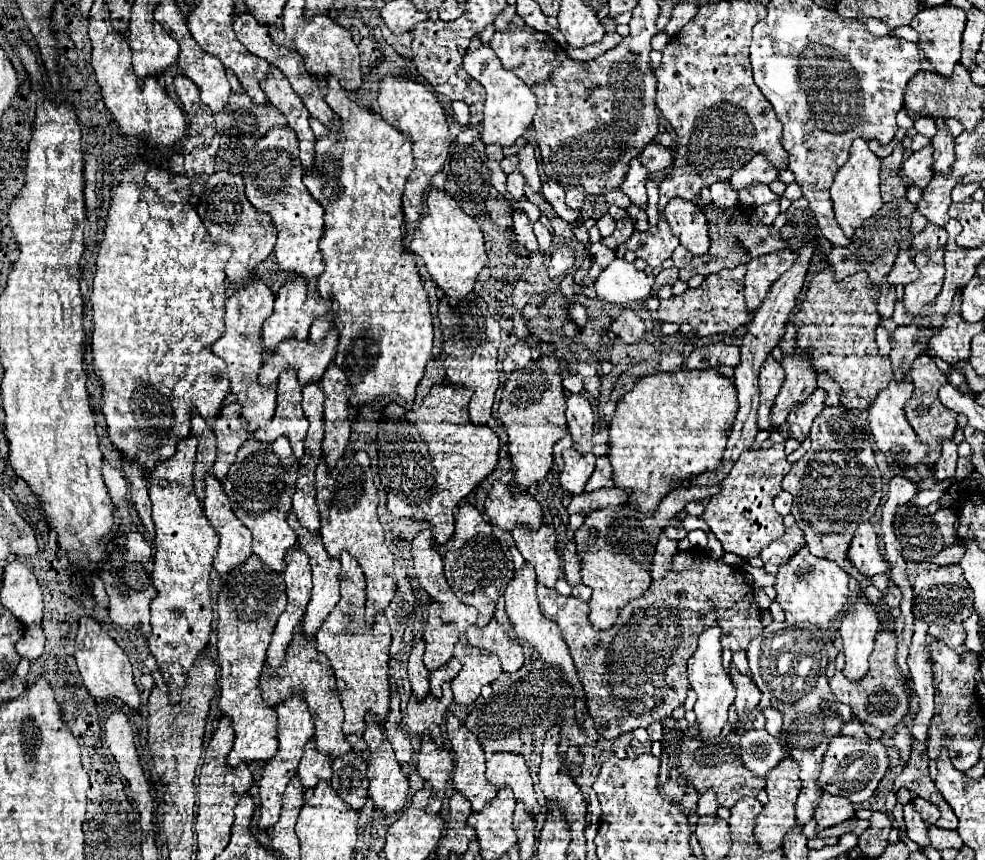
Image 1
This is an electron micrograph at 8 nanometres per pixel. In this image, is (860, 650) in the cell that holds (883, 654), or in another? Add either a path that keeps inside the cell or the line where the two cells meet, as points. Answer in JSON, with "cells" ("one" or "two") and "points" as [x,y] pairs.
{"cells":"two","points":[[842,671],[844,676],[852,682],[859,682],[862,678],[865,678],[865,675],[868,674],[869,657],[874,651],[876,636],[881,631]]}

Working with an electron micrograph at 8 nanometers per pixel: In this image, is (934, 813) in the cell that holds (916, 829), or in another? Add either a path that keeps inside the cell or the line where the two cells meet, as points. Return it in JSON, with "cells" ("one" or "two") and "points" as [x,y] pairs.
{"cells":"two","points":[[913,800],[915,809],[918,810],[922,820],[929,827]]}

